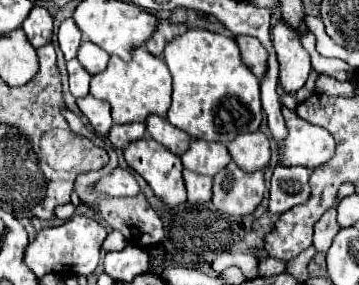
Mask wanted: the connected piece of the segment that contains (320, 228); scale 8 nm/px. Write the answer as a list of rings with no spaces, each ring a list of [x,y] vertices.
[[[328,209],[314,227],[314,247],[320,253],[326,253],[338,231],[340,231],[340,225],[336,221],[336,209]]]

